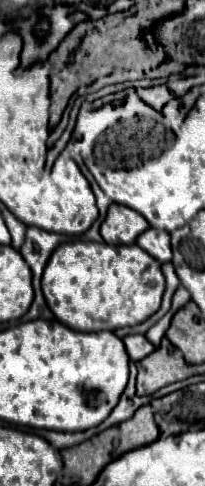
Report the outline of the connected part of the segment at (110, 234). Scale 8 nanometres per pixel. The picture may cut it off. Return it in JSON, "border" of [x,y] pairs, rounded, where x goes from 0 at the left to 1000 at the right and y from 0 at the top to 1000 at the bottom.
{"border":[[[546,420],[527,428],[527,444],[498,457],[488,481],[527,502],[654,502],[663,490],[722,473],[732,461],[673,436],[624,424]]]}

